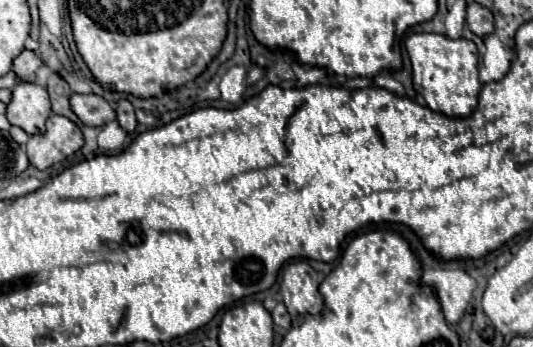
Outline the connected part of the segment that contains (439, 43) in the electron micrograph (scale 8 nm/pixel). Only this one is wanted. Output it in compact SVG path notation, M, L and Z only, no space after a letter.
M416 33L406 39L406 51L412 61L414 89L426 99L432 111L448 117L468 117L478 105L478 49L468 39L448 39L444 35Z

